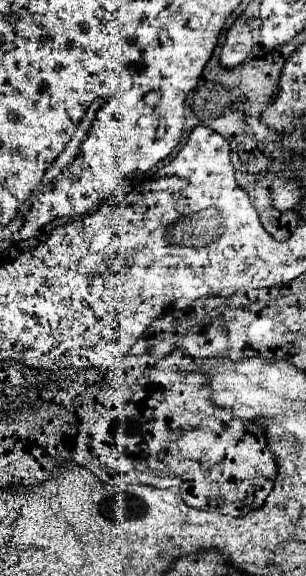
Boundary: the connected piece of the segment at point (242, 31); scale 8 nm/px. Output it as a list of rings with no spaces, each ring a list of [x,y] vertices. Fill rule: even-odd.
[[[236,19],[234,25],[226,33],[226,41],[222,45],[220,63],[224,67],[236,67],[242,65],[242,61],[252,51],[252,35],[248,25],[242,19]]]

